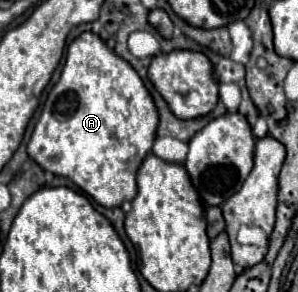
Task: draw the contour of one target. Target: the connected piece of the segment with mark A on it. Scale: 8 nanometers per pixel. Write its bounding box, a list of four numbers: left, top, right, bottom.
[27,32,159,208]

